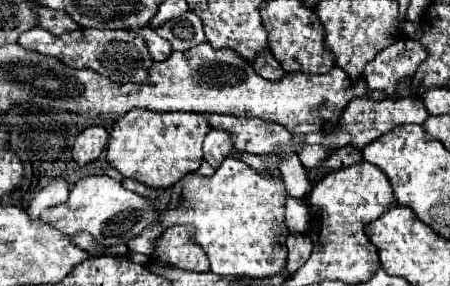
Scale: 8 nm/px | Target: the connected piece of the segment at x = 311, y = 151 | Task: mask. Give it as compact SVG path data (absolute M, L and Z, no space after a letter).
M305 146L299 152L299 160L305 168L307 166L319 166L319 158L323 158L323 154L327 154L327 148L323 148L323 146Z

